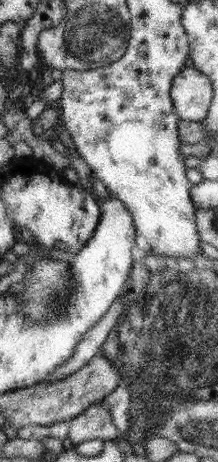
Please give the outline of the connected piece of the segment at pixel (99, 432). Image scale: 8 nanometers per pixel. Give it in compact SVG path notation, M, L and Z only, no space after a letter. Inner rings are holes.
M98 401L70 420L66 444L76 446L80 442L84 442L84 440L96 438L102 441L112 441L120 437L112 419L111 412L107 409L107 406Z

